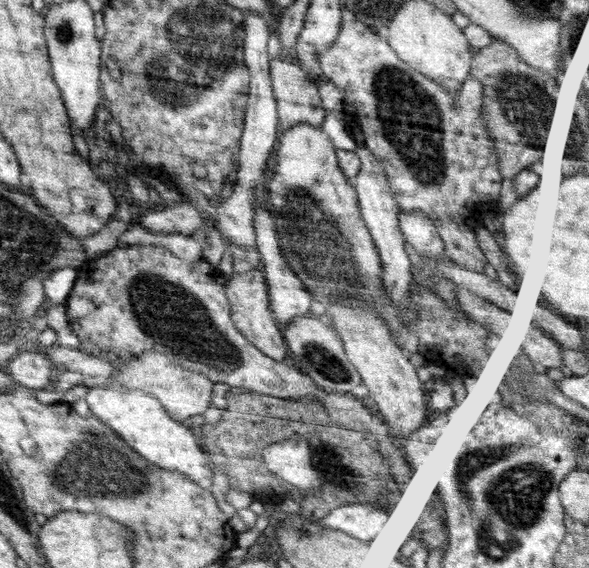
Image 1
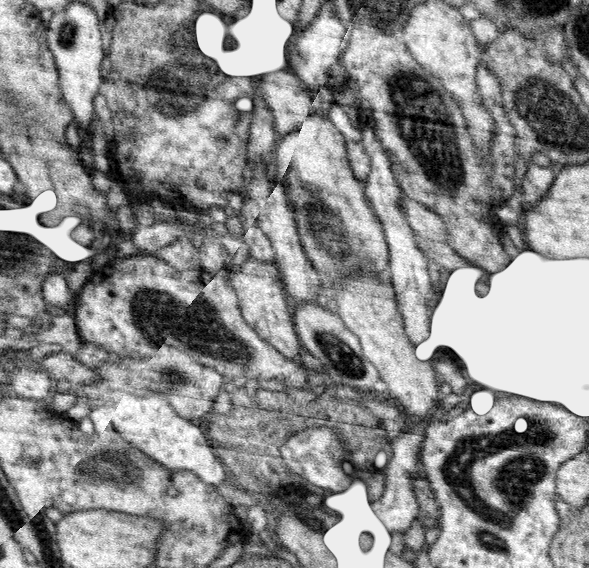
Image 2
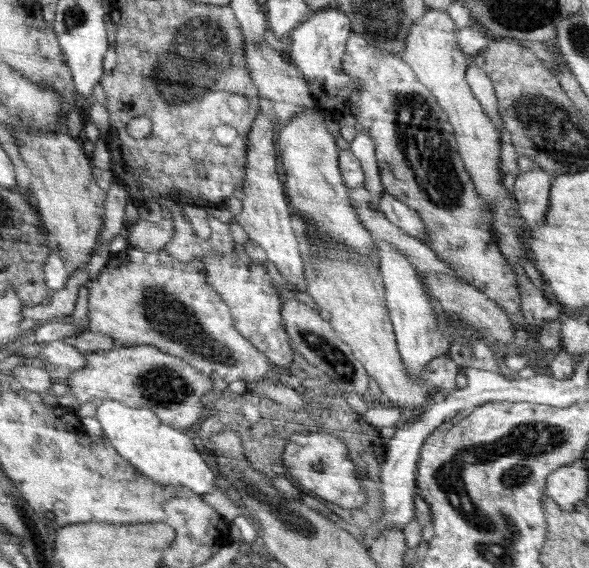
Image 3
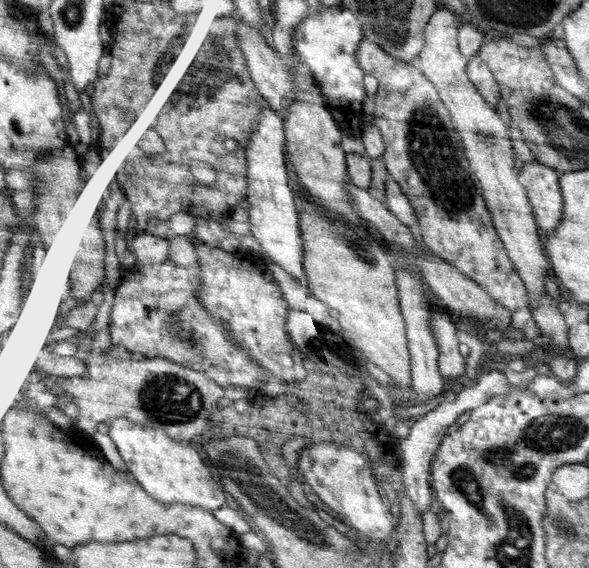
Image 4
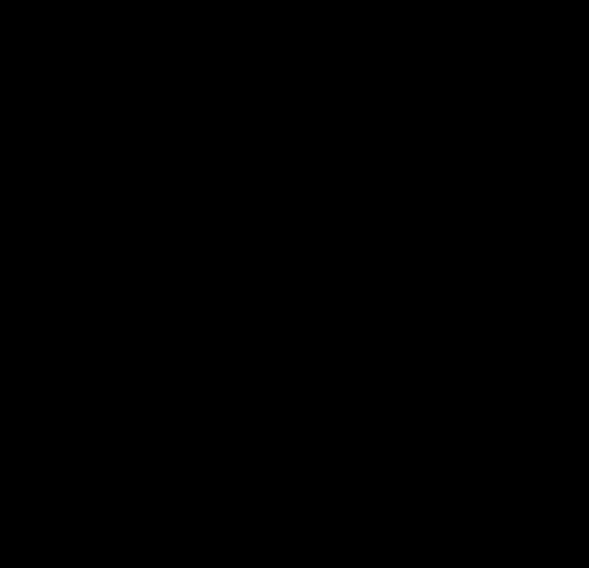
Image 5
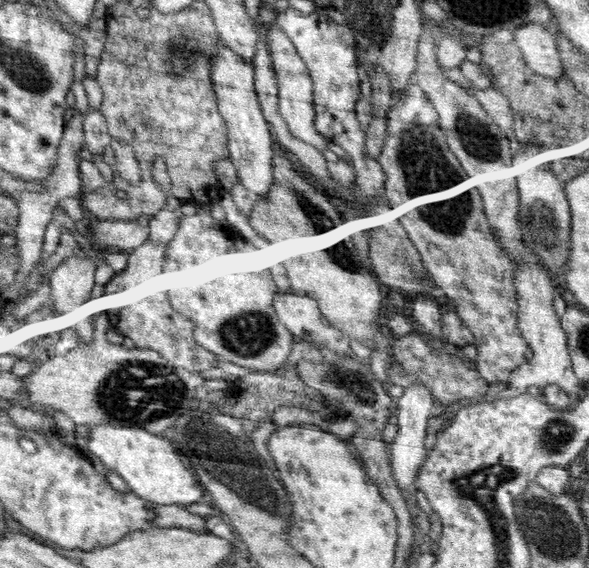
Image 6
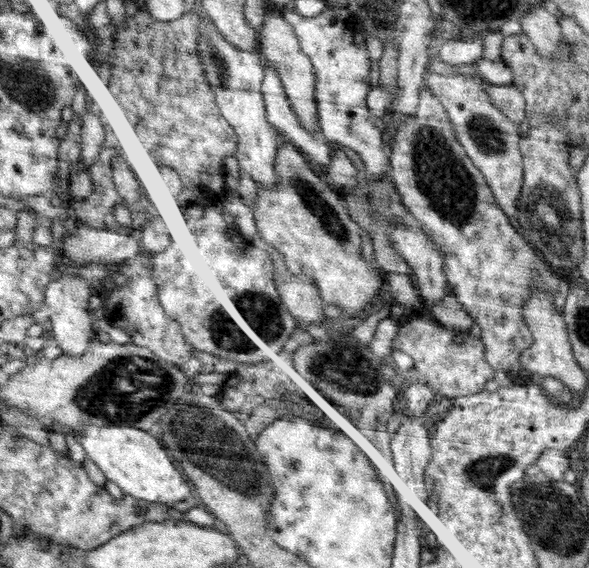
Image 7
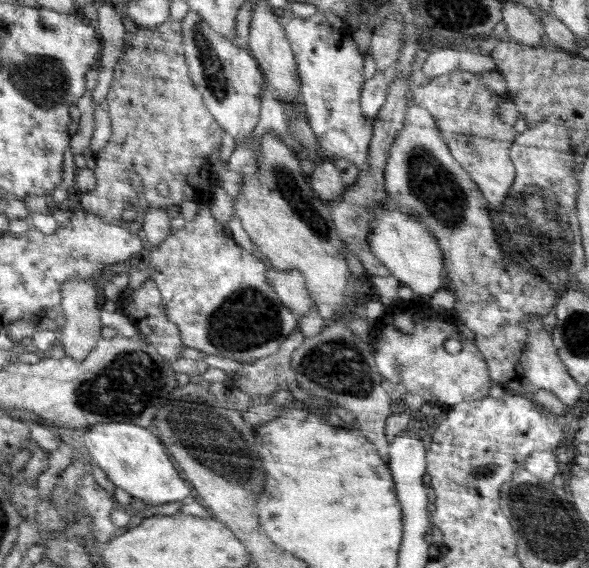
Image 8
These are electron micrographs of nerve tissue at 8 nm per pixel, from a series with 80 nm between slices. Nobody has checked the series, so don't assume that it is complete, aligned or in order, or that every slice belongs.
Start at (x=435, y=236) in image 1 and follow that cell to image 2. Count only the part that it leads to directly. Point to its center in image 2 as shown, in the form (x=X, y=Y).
(x=423, y=221)

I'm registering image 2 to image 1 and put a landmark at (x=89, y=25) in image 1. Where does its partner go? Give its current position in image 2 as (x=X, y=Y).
(x=92, y=37)

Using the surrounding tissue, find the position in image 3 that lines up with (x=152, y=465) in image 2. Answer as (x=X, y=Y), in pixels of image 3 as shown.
(x=147, y=473)

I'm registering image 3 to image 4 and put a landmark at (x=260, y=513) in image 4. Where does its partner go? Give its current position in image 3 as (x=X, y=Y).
(x=243, y=497)

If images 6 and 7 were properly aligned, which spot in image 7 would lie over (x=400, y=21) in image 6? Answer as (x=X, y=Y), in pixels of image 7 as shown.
(x=411, y=16)

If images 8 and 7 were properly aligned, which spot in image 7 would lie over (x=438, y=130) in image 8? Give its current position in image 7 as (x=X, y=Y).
(x=448, y=122)

